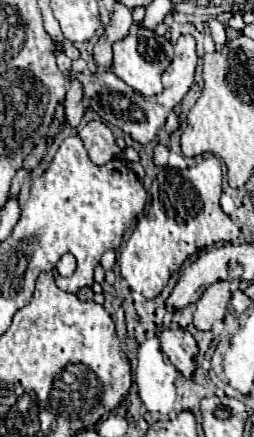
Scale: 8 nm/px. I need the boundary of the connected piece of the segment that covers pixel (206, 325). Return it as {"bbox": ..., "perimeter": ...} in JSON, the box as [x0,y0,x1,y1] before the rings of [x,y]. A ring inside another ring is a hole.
{"bbox":[194,281,230,331],"perimeter":[[[216,281],[214,285],[210,285],[202,293],[202,297],[196,301],[194,327],[198,331],[210,331],[216,321],[224,319],[228,301],[230,301],[230,283],[228,281]]]}

